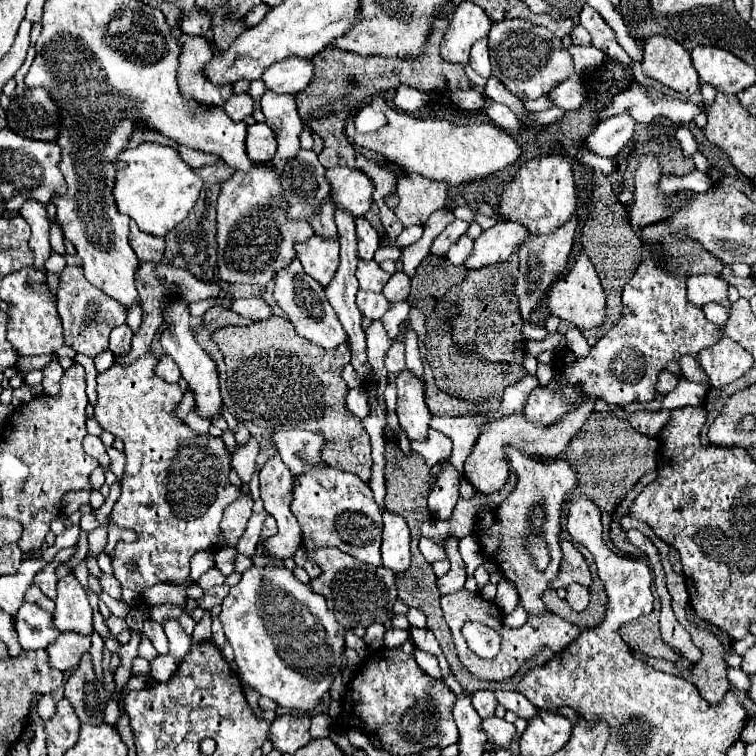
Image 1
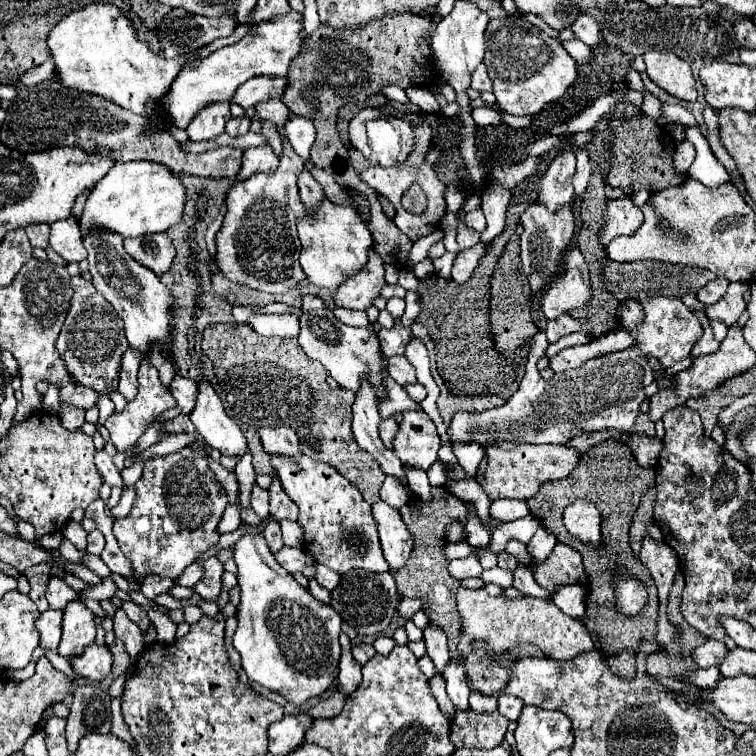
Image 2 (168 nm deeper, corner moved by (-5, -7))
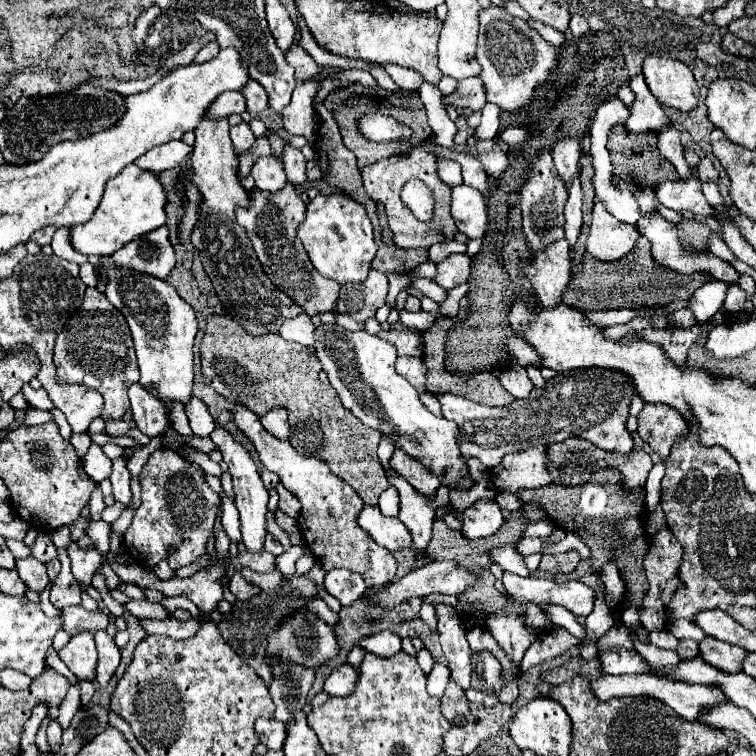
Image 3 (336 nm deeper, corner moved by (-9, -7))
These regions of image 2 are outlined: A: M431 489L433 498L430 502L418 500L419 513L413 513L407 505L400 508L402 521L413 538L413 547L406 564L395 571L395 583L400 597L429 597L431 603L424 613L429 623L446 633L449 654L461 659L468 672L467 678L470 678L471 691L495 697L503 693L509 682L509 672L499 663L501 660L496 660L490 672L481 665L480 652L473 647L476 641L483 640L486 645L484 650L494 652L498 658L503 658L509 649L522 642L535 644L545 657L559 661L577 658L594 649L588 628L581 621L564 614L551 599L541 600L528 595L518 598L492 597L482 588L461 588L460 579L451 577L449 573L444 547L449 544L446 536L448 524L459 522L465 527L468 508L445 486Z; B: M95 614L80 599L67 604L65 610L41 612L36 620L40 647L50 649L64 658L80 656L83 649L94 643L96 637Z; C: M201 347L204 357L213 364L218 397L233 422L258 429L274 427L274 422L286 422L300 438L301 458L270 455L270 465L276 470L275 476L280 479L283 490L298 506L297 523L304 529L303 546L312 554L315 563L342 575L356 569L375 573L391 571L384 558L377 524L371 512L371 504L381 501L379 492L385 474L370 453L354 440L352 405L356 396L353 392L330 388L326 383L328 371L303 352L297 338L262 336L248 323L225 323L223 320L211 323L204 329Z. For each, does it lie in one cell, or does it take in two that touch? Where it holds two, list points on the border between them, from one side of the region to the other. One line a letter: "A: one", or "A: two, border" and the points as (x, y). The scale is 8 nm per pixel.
A: two, border (460, 586), (455, 596), (462, 628), (457, 645), (459, 657)
B: two, border (63, 610), (61, 631), (57, 652)
C: two, border (302, 455), (309, 455), (314, 459), (329, 463), (357, 489), (370, 505)

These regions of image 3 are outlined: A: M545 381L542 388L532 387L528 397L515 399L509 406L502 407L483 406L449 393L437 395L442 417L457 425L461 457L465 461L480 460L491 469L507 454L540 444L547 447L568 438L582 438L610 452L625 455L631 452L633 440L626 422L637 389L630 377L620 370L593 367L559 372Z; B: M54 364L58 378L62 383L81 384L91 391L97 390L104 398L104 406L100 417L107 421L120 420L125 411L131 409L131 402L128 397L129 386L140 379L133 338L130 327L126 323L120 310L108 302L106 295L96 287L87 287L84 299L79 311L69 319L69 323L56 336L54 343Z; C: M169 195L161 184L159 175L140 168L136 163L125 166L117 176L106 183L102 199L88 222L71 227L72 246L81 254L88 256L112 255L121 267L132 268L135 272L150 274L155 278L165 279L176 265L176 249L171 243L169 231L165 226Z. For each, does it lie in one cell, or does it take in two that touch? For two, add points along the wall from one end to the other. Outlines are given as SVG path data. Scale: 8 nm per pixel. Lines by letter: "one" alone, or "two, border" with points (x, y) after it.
A: one
B: one
C: two, border (164, 225), (130, 240), (113, 255)

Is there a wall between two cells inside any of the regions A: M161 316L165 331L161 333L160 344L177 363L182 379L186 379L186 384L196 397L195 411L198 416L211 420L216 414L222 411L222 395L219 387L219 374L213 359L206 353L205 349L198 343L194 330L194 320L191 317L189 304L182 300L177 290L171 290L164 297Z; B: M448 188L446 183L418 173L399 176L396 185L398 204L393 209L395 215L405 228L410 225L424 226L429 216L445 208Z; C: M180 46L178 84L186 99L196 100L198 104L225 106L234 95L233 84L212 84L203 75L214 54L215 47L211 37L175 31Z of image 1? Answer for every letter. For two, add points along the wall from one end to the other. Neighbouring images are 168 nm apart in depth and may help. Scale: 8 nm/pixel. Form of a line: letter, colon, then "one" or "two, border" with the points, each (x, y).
A: one
B: one
C: one

